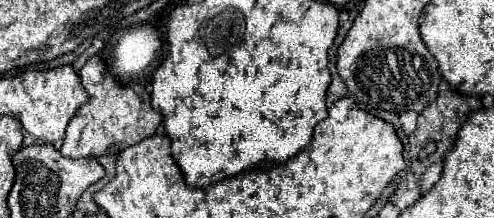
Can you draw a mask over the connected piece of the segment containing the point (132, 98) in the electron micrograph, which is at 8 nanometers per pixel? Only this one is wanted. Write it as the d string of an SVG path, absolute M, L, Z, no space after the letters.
M91 57L85 67L79 71L81 83L89 93L85 105L79 107L75 117L69 121L67 135L61 145L61 153L65 157L101 157L119 149L119 153L151 135L157 133L161 125L161 115L153 111L151 97L141 83L121 83L115 79L101 57Z

